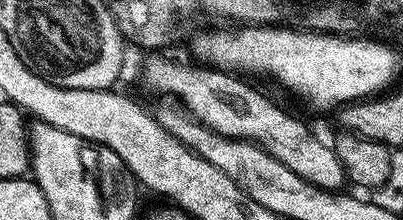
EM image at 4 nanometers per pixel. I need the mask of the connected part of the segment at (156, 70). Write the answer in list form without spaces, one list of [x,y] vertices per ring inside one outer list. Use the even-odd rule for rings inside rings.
[[[152,54],[149,56],[152,57],[144,64],[144,84],[154,95],[158,96],[157,98],[171,98],[173,101],[179,102],[193,119],[200,124],[204,124],[220,136],[230,140],[250,141],[257,144],[267,150],[273,158],[284,164],[298,177],[317,188],[337,193],[343,189],[341,188],[342,186],[345,187],[347,185],[347,176],[345,171],[342,170],[342,164],[338,160],[335,149],[331,145],[326,146],[312,134],[304,123],[290,116],[266,95],[240,80],[242,79],[241,77],[227,74],[222,70],[211,70],[212,72],[210,72],[208,70],[200,71],[194,68],[187,68],[184,64],[175,64],[174,61],[167,60],[164,57],[167,55],[164,54]],[[242,111],[248,117],[256,118],[256,128],[246,128],[248,120]]]

